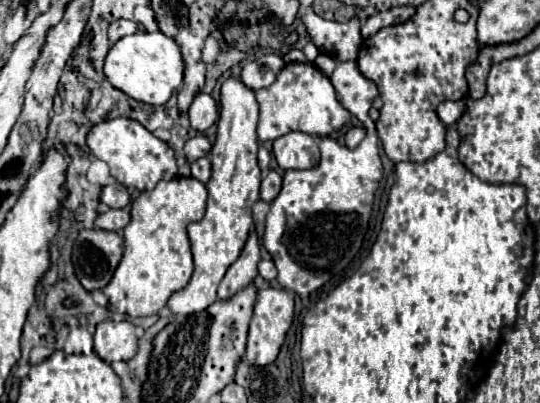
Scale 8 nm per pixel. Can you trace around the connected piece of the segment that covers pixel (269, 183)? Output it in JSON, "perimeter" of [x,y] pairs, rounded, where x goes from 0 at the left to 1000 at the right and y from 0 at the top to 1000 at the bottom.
{"perimeter":[[[502,422],[483,452],[483,496],[506,501],[513,491],[517,471],[520,471],[520,437],[509,422]]]}

